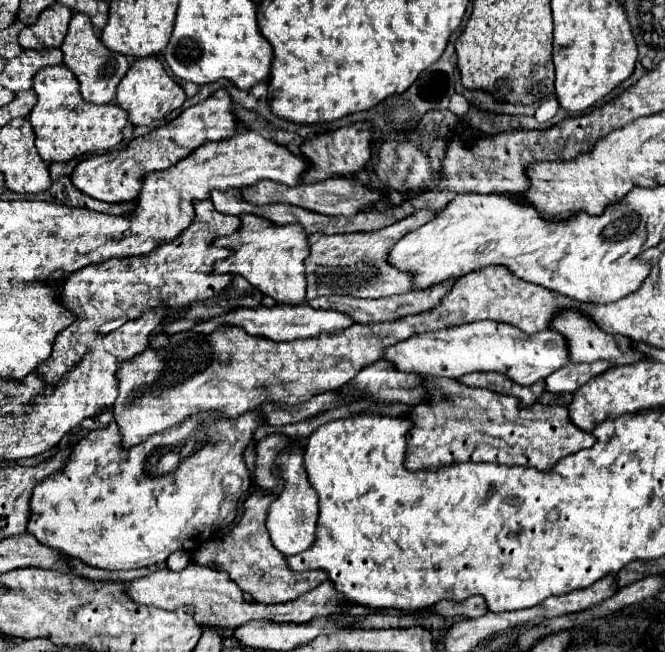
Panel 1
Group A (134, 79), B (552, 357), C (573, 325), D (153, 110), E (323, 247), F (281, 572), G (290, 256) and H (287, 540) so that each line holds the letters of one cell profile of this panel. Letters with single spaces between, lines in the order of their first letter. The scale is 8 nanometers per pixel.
A D
B
C
E
F
G
H

